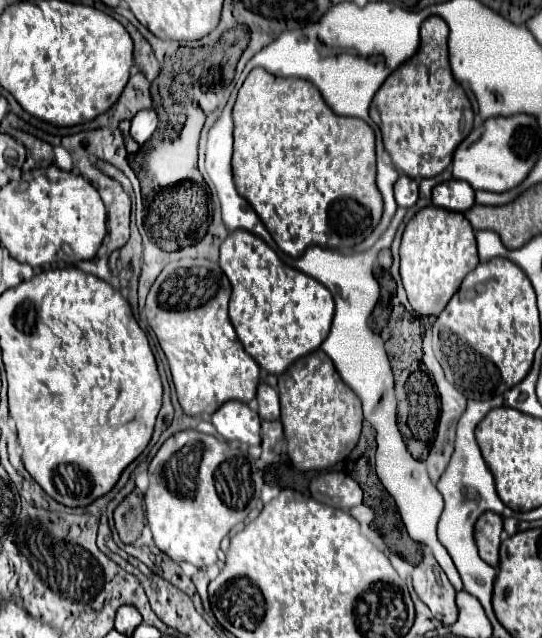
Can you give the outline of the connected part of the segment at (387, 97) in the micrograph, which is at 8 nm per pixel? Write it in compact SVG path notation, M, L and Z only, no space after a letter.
M439 16L427 18L421 26L419 52L383 82L369 112L371 120L383 132L383 144L391 154L393 166L417 180L441 174L451 164L453 152L463 140L461 116L469 100L461 84L451 74L447 36L449 28Z

